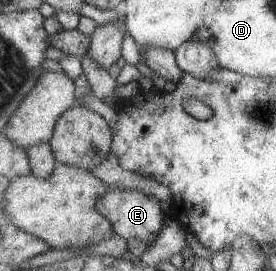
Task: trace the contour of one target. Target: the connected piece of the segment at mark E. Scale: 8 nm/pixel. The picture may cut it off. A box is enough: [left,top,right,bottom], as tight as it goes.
[96,189,162,244]

